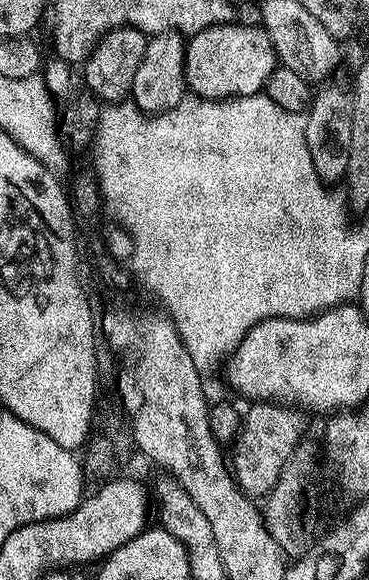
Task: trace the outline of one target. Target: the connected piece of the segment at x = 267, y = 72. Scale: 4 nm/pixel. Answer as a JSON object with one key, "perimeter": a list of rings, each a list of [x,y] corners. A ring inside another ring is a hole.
{"perimeter":[[[237,23],[212,24],[207,30],[199,30],[188,37],[184,74],[188,91],[194,97],[203,100],[229,100],[233,96],[256,96],[264,89],[267,78],[271,78],[271,74],[279,67],[277,51],[264,28]]]}

